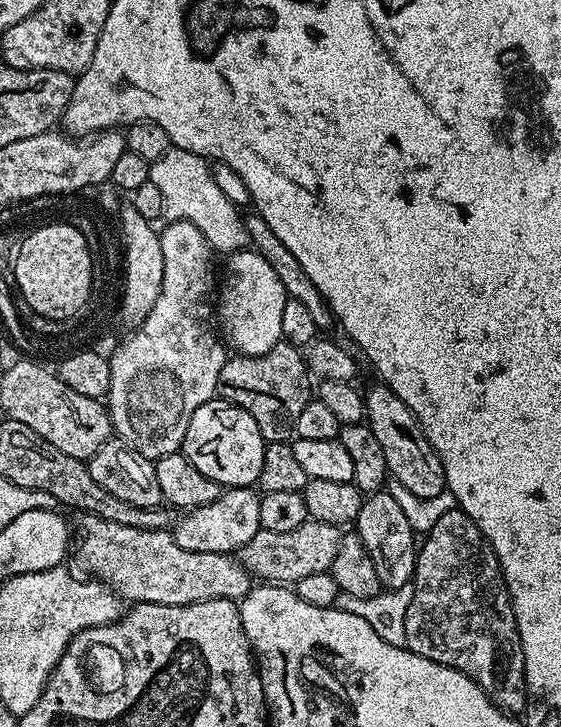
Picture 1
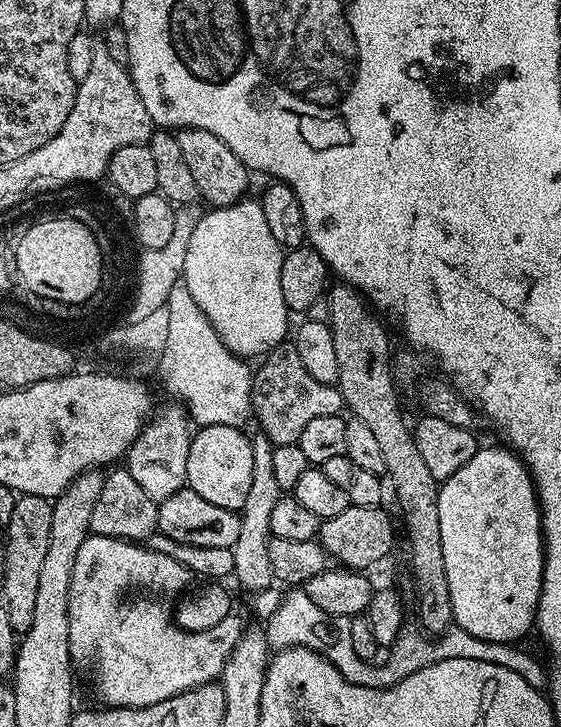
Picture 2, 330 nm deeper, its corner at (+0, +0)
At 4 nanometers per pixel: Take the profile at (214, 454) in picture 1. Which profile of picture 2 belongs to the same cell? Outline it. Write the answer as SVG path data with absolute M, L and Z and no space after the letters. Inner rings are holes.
M206 425L193 435L190 458L186 458L186 484L206 502L239 513L250 491L254 450L249 433L234 426Z

